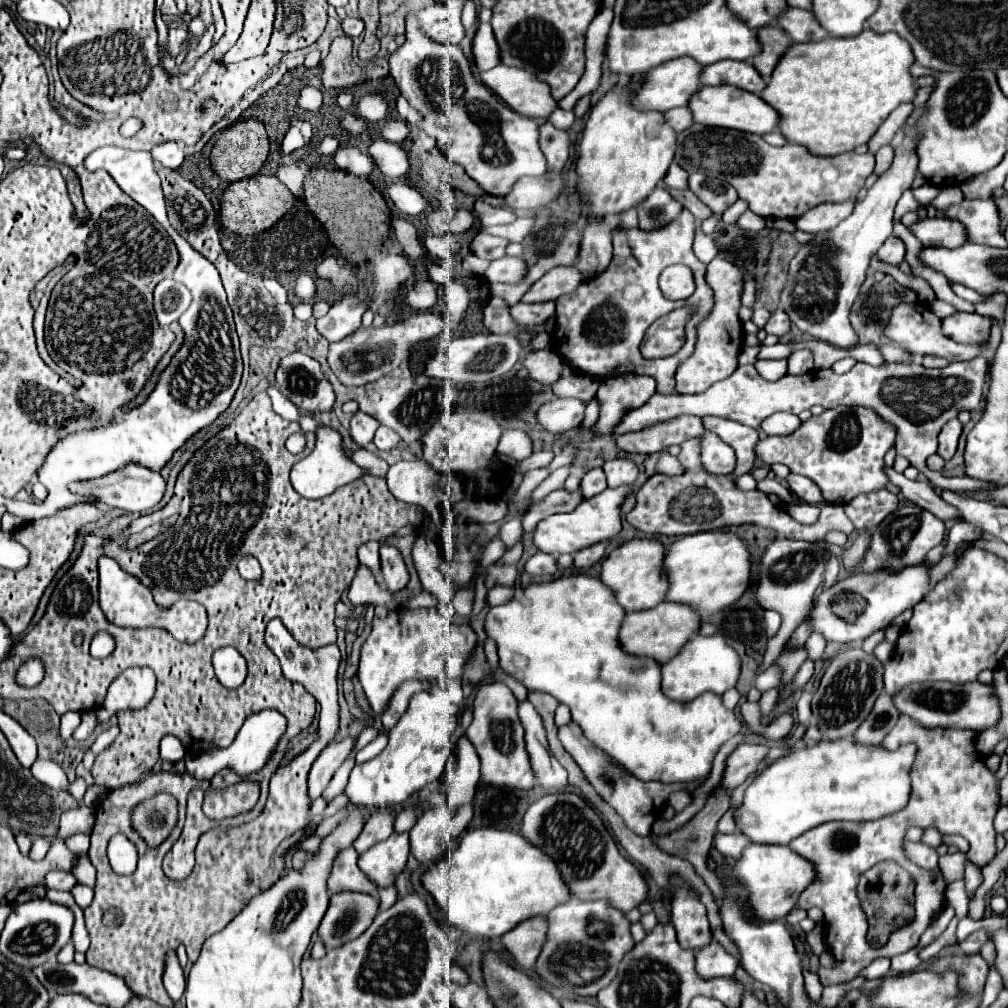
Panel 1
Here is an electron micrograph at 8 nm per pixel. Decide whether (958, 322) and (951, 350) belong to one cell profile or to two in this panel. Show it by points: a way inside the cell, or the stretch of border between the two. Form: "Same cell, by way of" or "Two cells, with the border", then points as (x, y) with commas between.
Two cells, with the border (940, 319), (941, 331), (942, 334), (946, 335), (946, 338), (952, 339), (953, 341), (958, 341), (959, 343), (971, 344), (978, 342), (986, 342)

